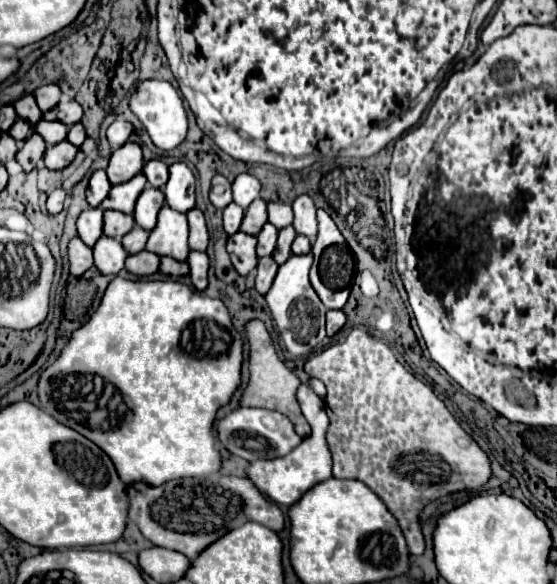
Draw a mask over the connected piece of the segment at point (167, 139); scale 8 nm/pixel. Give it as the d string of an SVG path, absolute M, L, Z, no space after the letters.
M162 80L140 82L138 90L128 100L130 100L130 108L142 120L144 128L148 130L152 142L158 148L174 150L186 140L186 134L188 134L188 112L186 112L182 94L170 82L162 82Z

